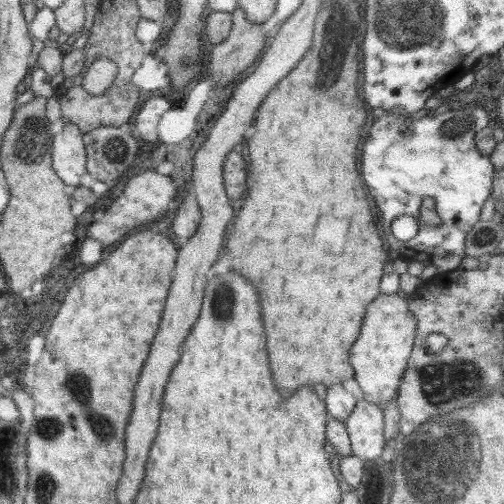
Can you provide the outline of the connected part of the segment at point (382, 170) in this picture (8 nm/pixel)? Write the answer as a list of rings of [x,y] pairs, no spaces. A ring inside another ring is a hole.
[[[476,101],[468,106],[457,105],[445,113],[436,114],[434,116],[426,115],[420,119],[412,118],[411,114],[408,114],[406,118],[404,118],[404,116],[396,116],[396,114],[398,114],[398,112],[388,112],[386,116],[380,116],[380,118],[372,124],[370,134],[368,134],[368,138],[366,138],[366,142],[364,142],[364,148],[362,148],[362,178],[364,178],[366,186],[368,186],[368,192],[372,194],[374,202],[376,202],[378,210],[382,212],[382,230],[386,232],[384,238],[388,240],[388,251],[391,251],[390,248],[392,248],[392,250],[398,250],[398,252],[400,252],[400,257],[402,257],[407,264],[419,262],[425,266],[436,265],[440,273],[458,269],[458,266],[461,265],[462,259],[467,256],[465,253],[466,234],[470,233],[470,230],[473,230],[474,225],[480,221],[479,218],[480,212],[482,212],[482,206],[484,206],[484,202],[488,200],[488,197],[491,196],[493,187],[493,174],[495,173],[494,165],[489,157],[484,156],[475,145],[476,133],[488,126],[488,120],[490,120],[488,112],[483,105]],[[425,198],[432,198],[432,200],[434,200],[436,212],[442,220],[442,223],[438,226],[428,225],[420,218],[420,205]],[[402,214],[408,214],[408,216],[412,216],[412,218],[416,218],[418,221],[418,233],[414,238],[412,238],[412,240],[396,240],[396,238],[390,234],[390,222],[392,222],[396,216],[402,216]]]

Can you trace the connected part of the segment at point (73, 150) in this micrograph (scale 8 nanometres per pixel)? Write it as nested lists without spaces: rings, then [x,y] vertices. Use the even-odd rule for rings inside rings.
[[[64,123],[62,130],[53,136],[53,151],[51,161],[56,174],[65,182],[72,186],[80,185],[80,178],[86,174],[87,154],[83,141],[83,133],[74,123]]]

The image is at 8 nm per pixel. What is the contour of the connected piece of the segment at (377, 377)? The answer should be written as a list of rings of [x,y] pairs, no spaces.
[[[402,294],[380,295],[372,300],[372,304],[366,310],[358,338],[354,341],[354,346],[350,350],[350,365],[355,371],[355,378],[359,382],[363,392],[363,399],[372,404],[383,407],[386,402],[396,398],[398,387],[408,365],[408,359],[414,346],[416,336],[416,320],[412,318],[412,313],[407,305],[407,297]]]

